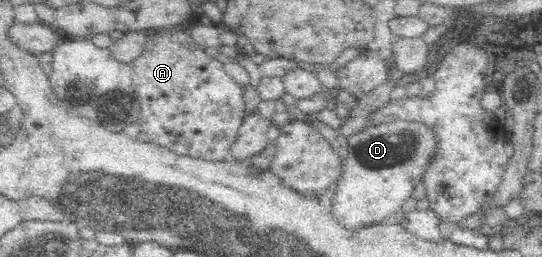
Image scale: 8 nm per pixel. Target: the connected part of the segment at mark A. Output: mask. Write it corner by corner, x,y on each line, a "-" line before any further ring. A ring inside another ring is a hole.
184,28
158,30
156,36
146,36
146,38
147,40
142,54
140,54
140,56
130,64
133,85
135,86
135,92
137,93
140,102
139,117
136,121
138,125
140,125
142,133
145,133
153,143
164,146
180,156
198,157
207,161
222,161
228,159
238,129
242,124
243,118
248,113
244,107
244,89
242,89
242,85
236,83
236,81
234,81
234,79
224,71
224,64
222,62
218,61
216,57
208,55
205,52
204,47
194,43
192,36
190,36
188,31

